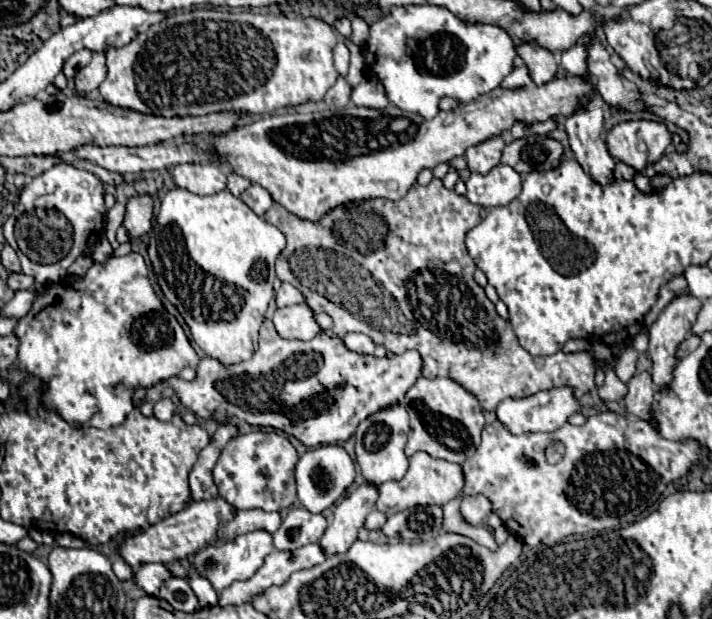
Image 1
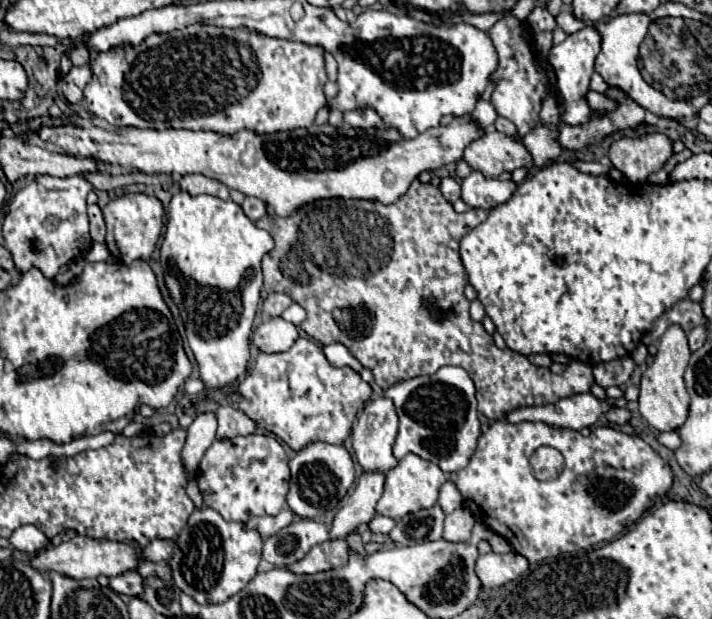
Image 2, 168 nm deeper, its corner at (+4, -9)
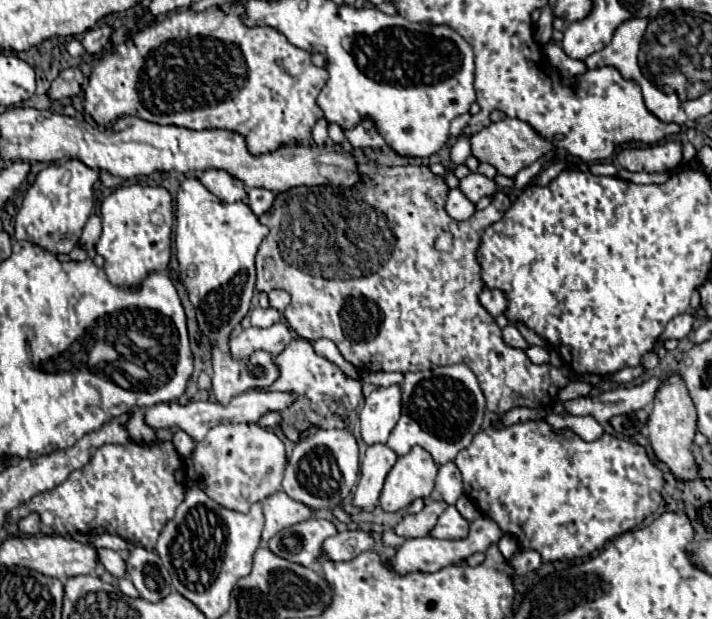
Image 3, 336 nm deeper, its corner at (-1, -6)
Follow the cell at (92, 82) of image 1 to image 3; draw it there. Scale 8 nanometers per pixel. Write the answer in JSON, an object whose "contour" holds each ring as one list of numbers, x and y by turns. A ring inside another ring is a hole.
{"contour":[[67,68,61,70,59,76,53,80,51,88,47,90,47,96,53,100,61,100,65,96,75,96,81,90,83,84,83,74,79,68]]}

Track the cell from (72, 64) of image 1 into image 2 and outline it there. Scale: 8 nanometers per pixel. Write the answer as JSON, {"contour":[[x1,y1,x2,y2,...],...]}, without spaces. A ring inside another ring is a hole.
{"contour":[[84,45,76,47,76,49,70,53,70,61,72,61,74,67,82,67,82,65,90,63,90,51,88,51]]}

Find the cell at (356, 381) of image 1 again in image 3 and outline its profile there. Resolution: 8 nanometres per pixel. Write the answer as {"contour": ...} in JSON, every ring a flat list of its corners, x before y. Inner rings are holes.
{"contour":[[293,338,289,346,275,358,275,364,281,370,281,376,267,388,273,392,295,392,297,400,285,412,281,412,283,422,279,428,283,434,297,442,301,440,305,430,315,428,347,428,349,426,349,412,359,406,361,382,347,378,335,364,315,354,311,342,303,338]]}

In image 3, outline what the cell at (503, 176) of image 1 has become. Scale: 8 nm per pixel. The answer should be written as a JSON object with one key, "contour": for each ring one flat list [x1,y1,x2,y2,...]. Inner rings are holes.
{"contour":[[471,172,469,176,465,176,461,182,459,182,459,188,461,192,471,200,471,202,479,202,479,198,483,196,493,196,495,192,499,192,499,188,495,186,493,180,485,178,483,174,479,172]]}

